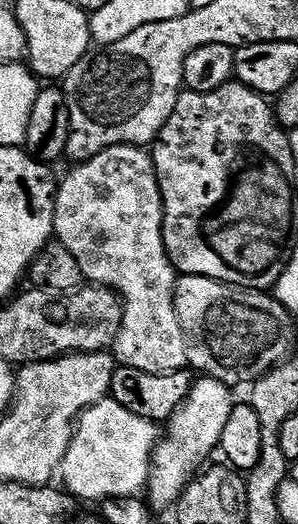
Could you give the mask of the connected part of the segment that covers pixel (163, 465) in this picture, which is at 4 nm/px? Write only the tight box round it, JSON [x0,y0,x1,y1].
[145,375,233,506]

